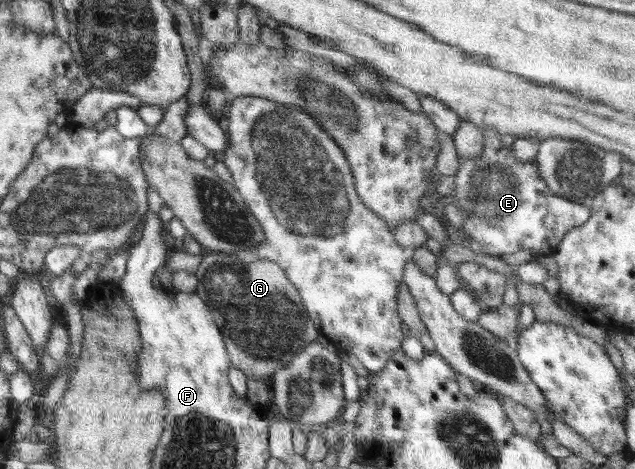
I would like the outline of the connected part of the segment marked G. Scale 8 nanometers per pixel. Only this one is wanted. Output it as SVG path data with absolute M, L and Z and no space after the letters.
M205 252L194 275L198 283L195 293L202 297L222 333L231 366L250 380L270 381L279 368L284 368L295 354L318 338L317 328L303 307L298 289L292 286L278 263L270 260L245 263L238 260L235 254Z

